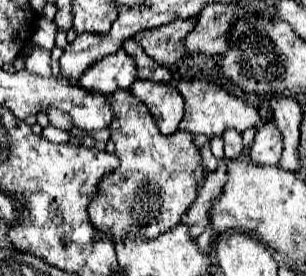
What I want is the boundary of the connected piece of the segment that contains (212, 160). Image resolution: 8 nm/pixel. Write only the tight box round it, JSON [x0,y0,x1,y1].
[200,142,218,171]

